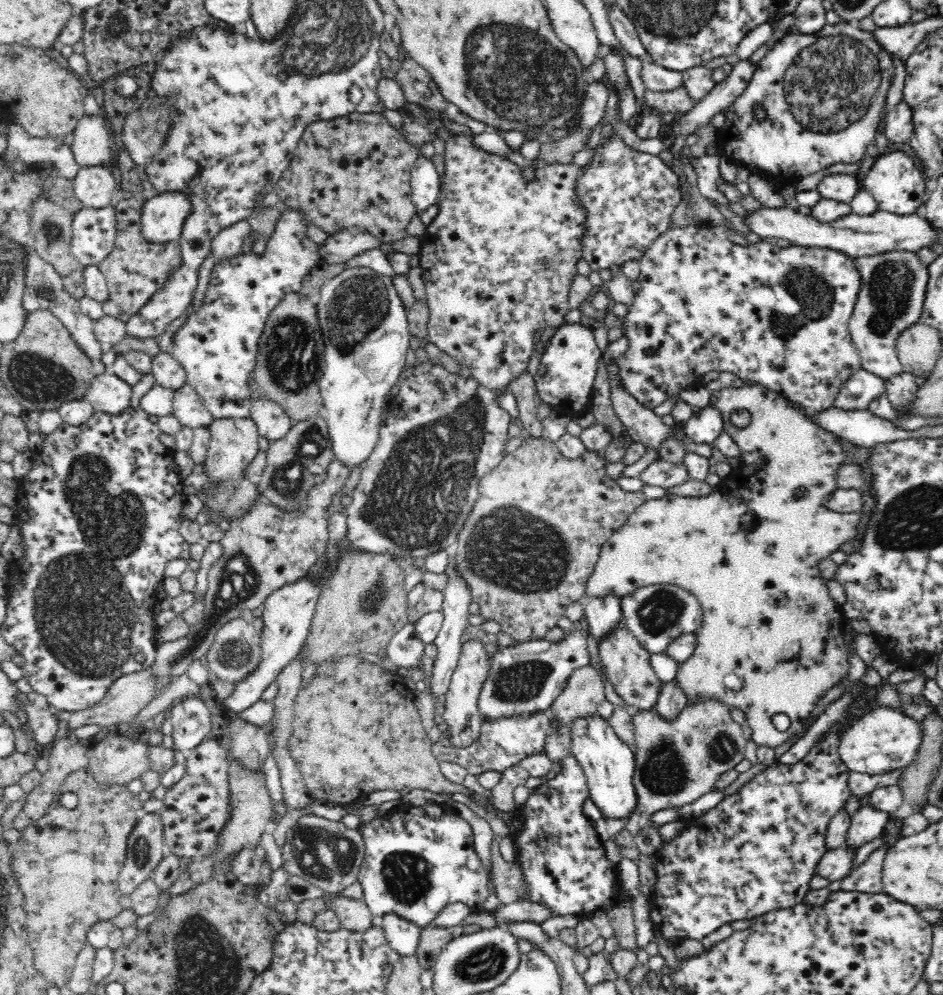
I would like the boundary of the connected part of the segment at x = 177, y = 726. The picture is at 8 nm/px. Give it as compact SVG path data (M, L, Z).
M185 697L167 713L172 724L171 747L174 751L185 753L204 741L210 730L210 713L204 702L195 697Z

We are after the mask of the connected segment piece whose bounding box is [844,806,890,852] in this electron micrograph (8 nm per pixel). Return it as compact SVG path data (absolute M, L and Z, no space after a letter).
M867 806L860 808L851 818L844 848L854 852L881 836L888 824L890 814Z

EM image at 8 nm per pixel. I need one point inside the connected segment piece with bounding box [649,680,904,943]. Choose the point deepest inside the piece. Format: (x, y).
(756, 852)

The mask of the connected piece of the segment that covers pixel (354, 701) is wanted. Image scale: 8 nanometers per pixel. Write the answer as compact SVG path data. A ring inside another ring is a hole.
M358 655L344 656L332 664L317 667L311 683L296 695L293 731L289 740L290 756L303 776L308 794L313 801L342 806L363 802L376 790L406 793L414 788L423 788L434 794L464 794L478 805L492 809L493 802L488 797L464 787L462 783L448 780L442 773L413 699L416 690L407 677L400 671L384 671Z

